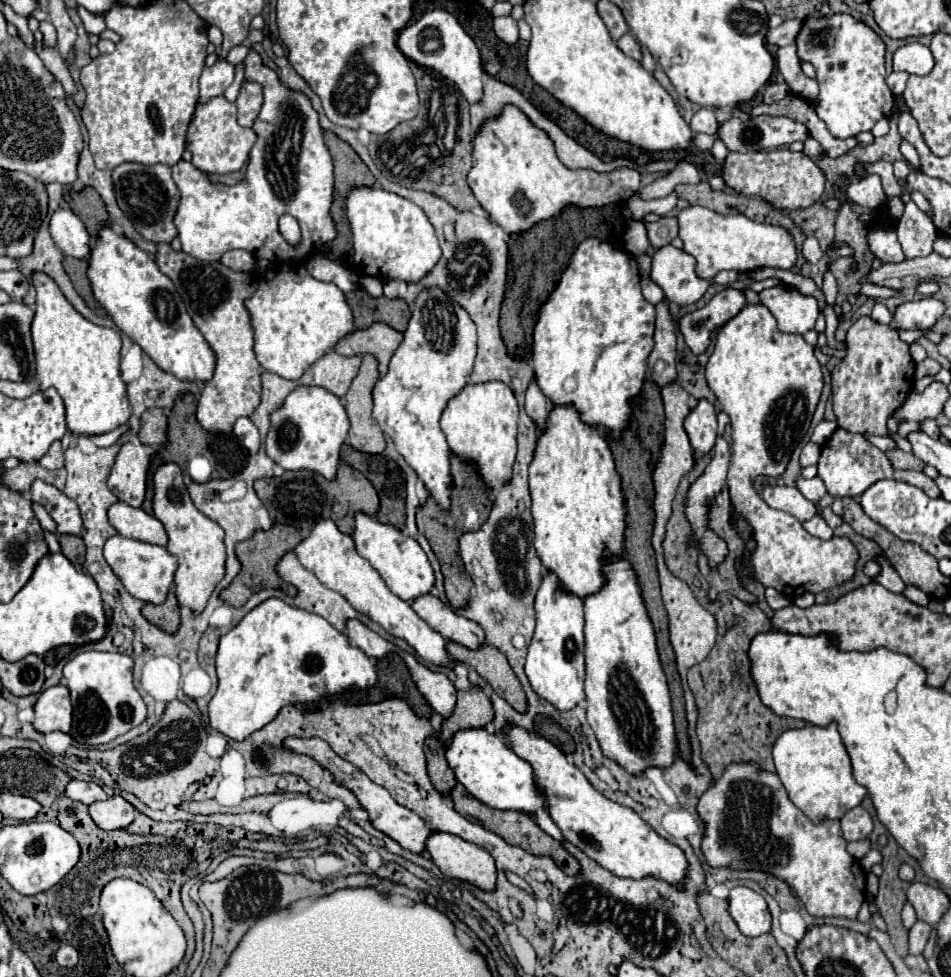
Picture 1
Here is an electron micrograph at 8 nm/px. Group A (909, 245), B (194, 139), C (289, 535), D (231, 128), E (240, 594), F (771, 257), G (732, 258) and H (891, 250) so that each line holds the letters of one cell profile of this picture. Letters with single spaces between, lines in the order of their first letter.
A
B D
C E
F G
H

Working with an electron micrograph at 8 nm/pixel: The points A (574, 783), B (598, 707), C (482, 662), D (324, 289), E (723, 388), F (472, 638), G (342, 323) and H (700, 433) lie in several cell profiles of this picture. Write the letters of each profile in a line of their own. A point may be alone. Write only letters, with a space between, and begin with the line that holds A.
A
B
C
D G
E
F
H

